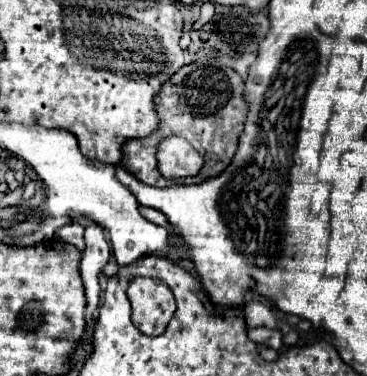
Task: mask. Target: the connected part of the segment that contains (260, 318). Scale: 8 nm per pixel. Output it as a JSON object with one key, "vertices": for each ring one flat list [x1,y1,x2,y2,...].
{"vertices":[[247,304,245,306,245,322,247,322,247,328,251,328,251,326,277,328,275,308,269,304]]}

